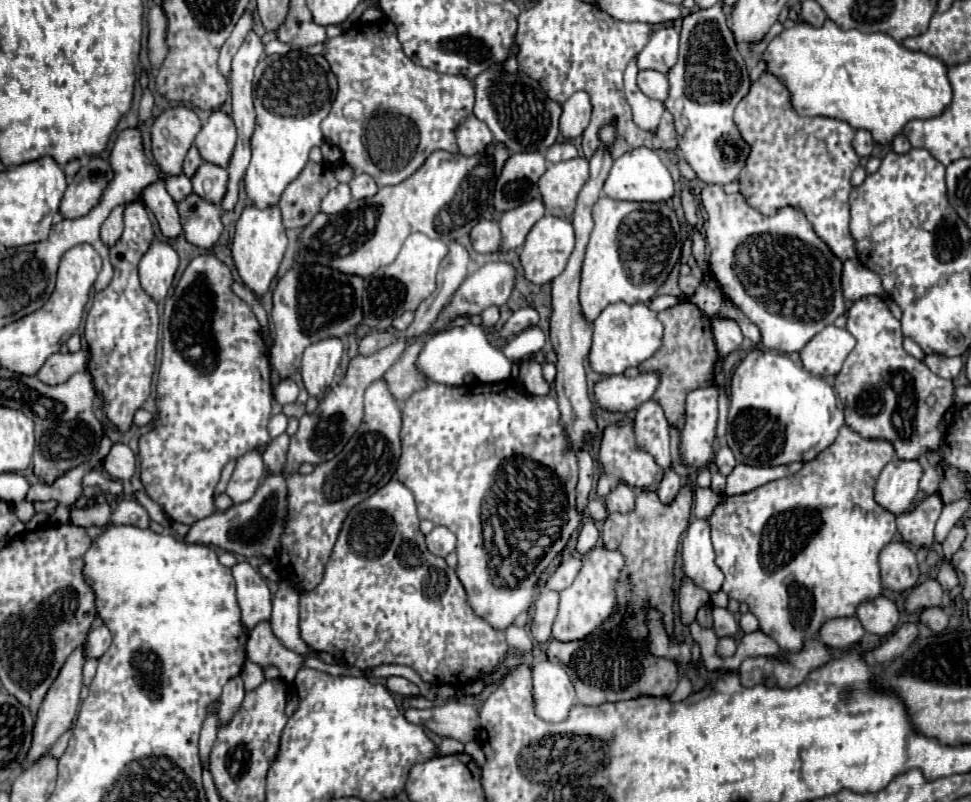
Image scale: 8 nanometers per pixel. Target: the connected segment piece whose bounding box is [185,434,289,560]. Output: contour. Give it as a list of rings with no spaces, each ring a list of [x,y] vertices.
[[[281,434],[271,440],[269,448],[263,454],[265,474],[259,482],[259,488],[255,490],[253,498],[243,504],[233,504],[225,512],[215,510],[211,516],[197,520],[189,534],[185,536],[185,542],[193,544],[211,544],[221,550],[233,552],[237,556],[265,556],[273,558],[279,550],[279,540],[283,536],[283,528],[287,522],[287,474],[285,474],[285,460],[287,460],[287,448],[289,448],[289,436]]]

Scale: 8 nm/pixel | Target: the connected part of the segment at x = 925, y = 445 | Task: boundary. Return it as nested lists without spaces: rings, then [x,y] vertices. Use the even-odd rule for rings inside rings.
[[[863,296],[863,300],[853,302],[853,306],[847,310],[847,326],[855,340],[857,346],[853,352],[847,356],[843,370],[837,374],[835,388],[837,390],[847,390],[845,396],[845,424],[853,430],[859,432],[859,436],[869,438],[869,440],[887,440],[893,444],[895,454],[899,460],[921,460],[927,452],[939,450],[943,442],[943,432],[939,430],[939,422],[943,414],[953,406],[955,402],[955,384],[953,380],[939,378],[933,374],[923,362],[915,360],[903,350],[903,334],[901,334],[901,324],[899,320],[893,318],[891,310],[879,296]],[[927,396],[935,396],[935,406],[927,408],[925,400]]]

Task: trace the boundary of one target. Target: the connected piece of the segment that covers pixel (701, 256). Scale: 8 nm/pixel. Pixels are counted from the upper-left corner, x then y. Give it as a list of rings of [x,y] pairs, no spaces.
[[[699,232],[693,234],[693,256],[695,256],[697,262],[701,264],[703,272],[707,272],[707,262],[705,262],[705,240],[701,238]]]

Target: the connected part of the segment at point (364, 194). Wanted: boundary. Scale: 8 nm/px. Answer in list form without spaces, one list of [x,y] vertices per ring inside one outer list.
[[[367,174],[355,176],[355,178],[349,182],[349,186],[351,186],[351,194],[353,194],[355,200],[371,198],[371,196],[375,196],[375,192],[379,190],[377,184],[375,184],[375,180],[373,180],[371,176],[367,176]]]

